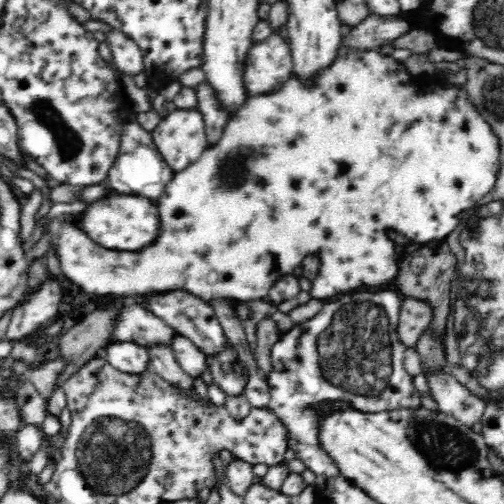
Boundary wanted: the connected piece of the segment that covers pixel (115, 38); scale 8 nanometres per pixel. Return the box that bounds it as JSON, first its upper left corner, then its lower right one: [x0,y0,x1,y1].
[106,30,145,77]

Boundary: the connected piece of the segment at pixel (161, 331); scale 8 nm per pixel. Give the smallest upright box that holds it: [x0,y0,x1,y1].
[113,304,180,350]

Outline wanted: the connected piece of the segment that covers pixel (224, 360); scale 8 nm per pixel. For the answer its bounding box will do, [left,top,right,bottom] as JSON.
[205,342,248,396]

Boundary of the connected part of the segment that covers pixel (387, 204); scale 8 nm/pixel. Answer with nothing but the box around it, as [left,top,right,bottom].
[44,46,501,303]

